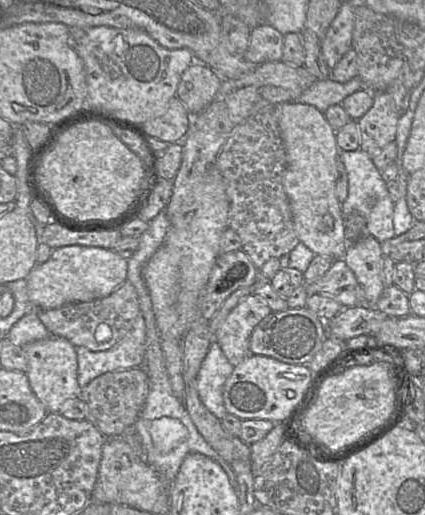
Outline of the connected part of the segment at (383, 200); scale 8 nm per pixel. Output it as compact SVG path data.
M360 149L341 150L339 153L348 176L348 195L341 204L344 218L354 211L361 212L367 220L367 235L373 236L379 243L395 237L393 227L395 203L391 200L388 186L383 180L381 172L374 165L372 157Z

